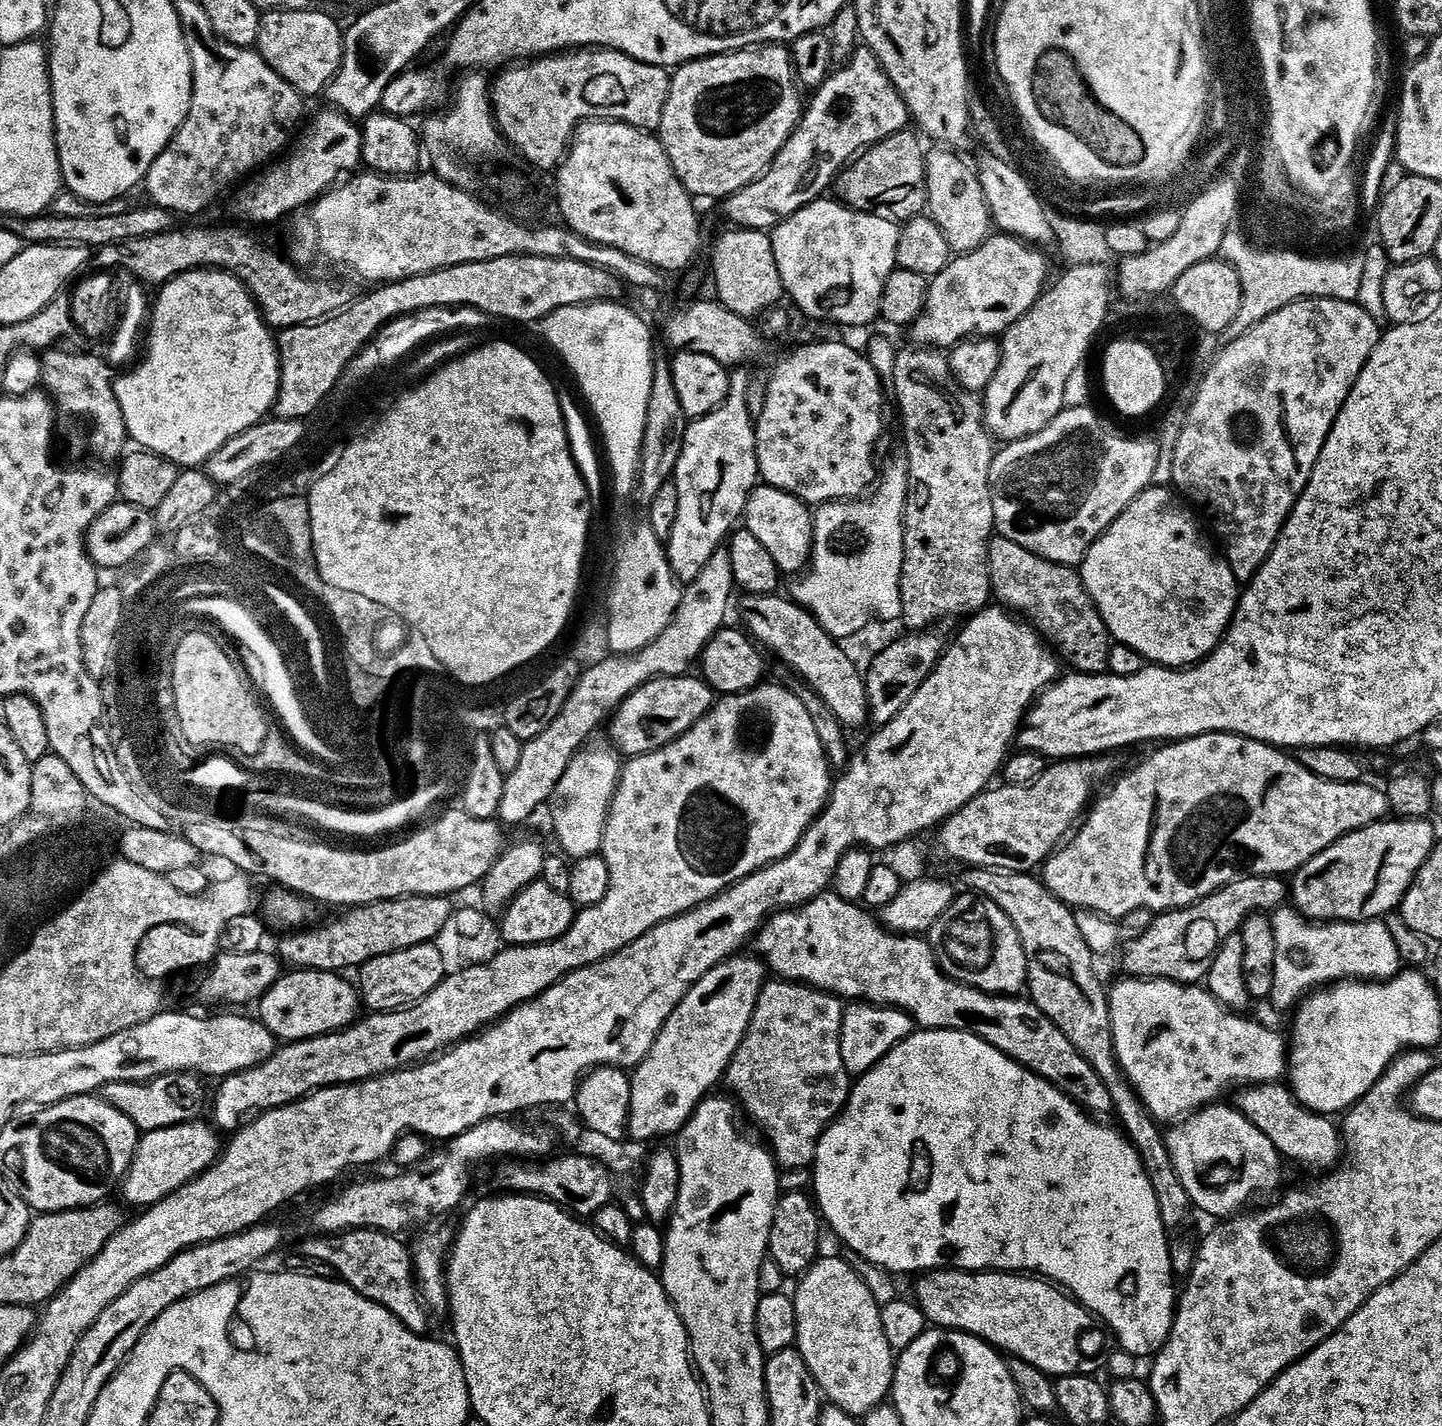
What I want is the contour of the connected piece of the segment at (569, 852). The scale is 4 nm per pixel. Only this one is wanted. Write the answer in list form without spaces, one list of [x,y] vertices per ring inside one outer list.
[[[592,747],[576,753],[550,801],[552,828],[556,831],[557,842],[564,847],[561,848],[563,855],[569,858],[594,856],[601,851],[608,811],[616,793],[616,784],[620,781],[621,757],[608,748]]]

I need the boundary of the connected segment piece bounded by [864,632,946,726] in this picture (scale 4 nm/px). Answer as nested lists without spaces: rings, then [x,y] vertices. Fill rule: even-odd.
[[[916,632],[913,636],[904,636],[901,640],[896,640],[893,644],[886,645],[873,658],[868,672],[866,668],[864,685],[868,691],[868,711],[871,723],[876,726],[883,726],[892,721],[904,709],[906,702],[910,702],[910,698],[914,698],[914,694],[918,694],[918,690],[924,685],[926,678],[930,678],[930,674],[936,669],[937,664],[940,663],[940,658],[945,651],[945,641],[940,641],[932,632]]]

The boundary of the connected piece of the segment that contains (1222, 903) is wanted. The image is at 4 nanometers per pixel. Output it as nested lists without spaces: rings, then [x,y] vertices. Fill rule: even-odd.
[[[1241,875],[1231,880],[1224,888],[1210,894],[1205,900],[1192,904],[1189,908],[1178,908],[1175,912],[1161,912],[1156,920],[1147,925],[1139,934],[1131,937],[1132,941],[1124,948],[1124,968],[1129,977],[1147,978],[1149,980],[1172,980],[1176,984],[1199,985],[1207,981],[1212,958],[1220,948],[1220,943],[1226,938],[1237,935],[1243,929],[1243,924],[1256,911],[1275,913],[1277,908],[1285,907],[1290,896],[1290,886],[1283,876],[1250,876]]]

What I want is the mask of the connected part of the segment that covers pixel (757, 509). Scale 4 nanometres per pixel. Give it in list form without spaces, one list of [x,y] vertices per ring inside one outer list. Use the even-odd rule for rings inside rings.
[[[761,483],[750,494],[742,517],[743,527],[772,555],[781,573],[800,574],[810,563],[810,508],[794,494]]]

